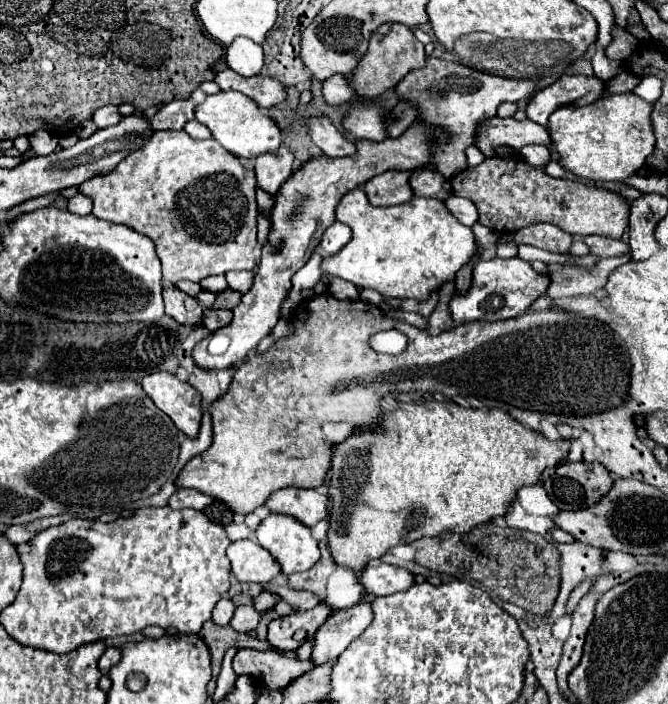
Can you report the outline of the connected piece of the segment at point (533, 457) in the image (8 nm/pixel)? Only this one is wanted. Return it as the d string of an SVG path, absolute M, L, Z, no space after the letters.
M421 401L417 405L415 403L397 403L397 411L383 415L381 421L385 421L385 433L381 433L381 437L369 437L369 433L365 433L365 437L353 437L353 441L345 441L345 445L337 445L337 453L333 453L333 471L329 471L329 477L325 481L329 485L329 495L333 499L331 529L327 533L329 551L337 565L349 567L355 573L361 573L369 561L383 557L391 547L395 547L399 543L413 543L421 537L437 537L445 531L469 533L473 527L489 523L495 517L505 517L517 491L523 485L535 485L539 481L541 473L545 471L545 467L557 465L559 461L563 461L567 457L567 451L569 451L569 441L565 441L565 439L549 441L543 435L539 435L531 429L525 429L521 423L517 423L509 413L505 413L501 409L491 409L491 411L483 413L481 409L465 409L465 407L451 405L451 403L443 405L439 401L429 401L429 405L425 401Z

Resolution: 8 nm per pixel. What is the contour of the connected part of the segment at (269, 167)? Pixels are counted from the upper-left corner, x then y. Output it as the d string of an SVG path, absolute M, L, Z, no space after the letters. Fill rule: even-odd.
M281 145L275 153L267 153L255 159L255 175L257 183L263 191L267 191L271 197L275 197L281 189L281 185L291 177L293 173L293 161L295 155Z

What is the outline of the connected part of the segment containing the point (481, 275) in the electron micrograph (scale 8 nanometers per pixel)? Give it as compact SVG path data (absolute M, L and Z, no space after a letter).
M519 257L511 259L489 259L473 267L473 281L465 297L453 297L449 303L451 317L459 323L467 321L501 321L525 313L537 297L541 297L549 287L549 277L537 273L529 261Z

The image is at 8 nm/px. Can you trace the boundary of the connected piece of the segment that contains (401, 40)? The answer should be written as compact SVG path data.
M387 23L377 29L377 33L369 41L369 49L365 57L359 61L357 69L349 77L349 85L355 91L355 99L375 99L387 89L395 87L407 73L421 69L425 65L425 49L413 35L413 31L401 23Z

